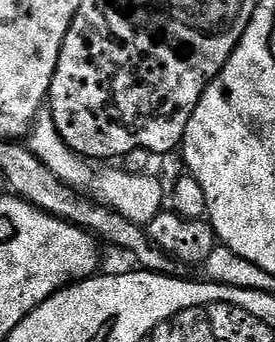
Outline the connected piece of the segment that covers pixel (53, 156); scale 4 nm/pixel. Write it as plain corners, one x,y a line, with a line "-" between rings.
38,118
33,124
32,131
27,135
27,146
37,155
39,161
47,165
64,183
140,225
150,223
166,206
167,192
156,174
134,175
132,171
120,166
117,168
117,165
98,165
82,155
77,155
57,132
56,122
52,118
45,118

